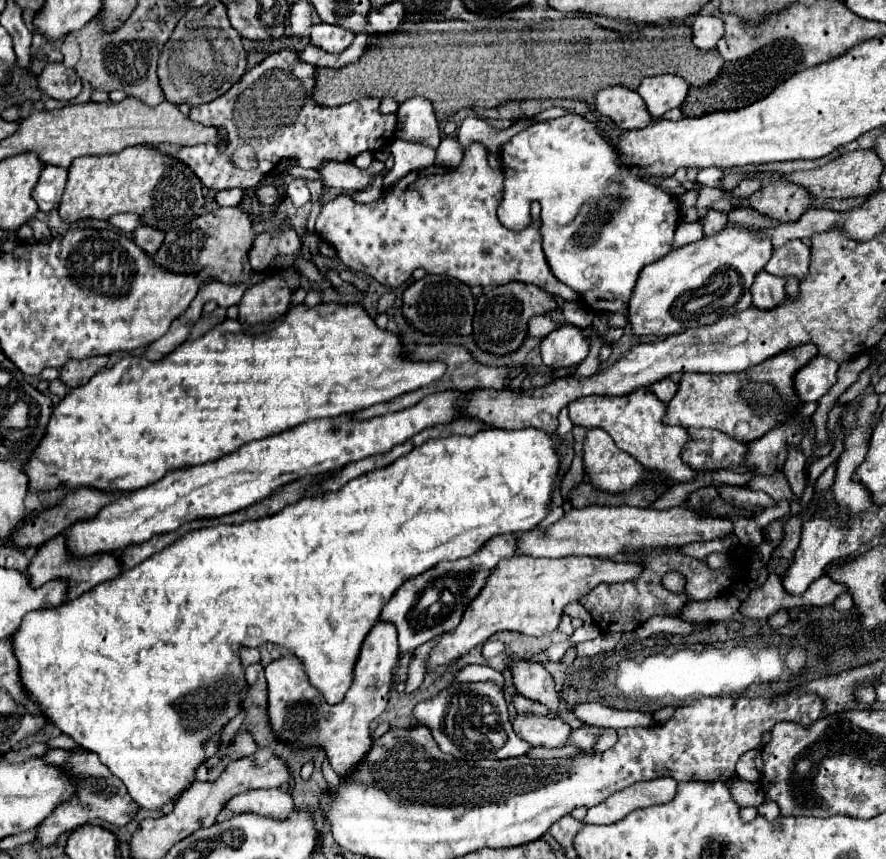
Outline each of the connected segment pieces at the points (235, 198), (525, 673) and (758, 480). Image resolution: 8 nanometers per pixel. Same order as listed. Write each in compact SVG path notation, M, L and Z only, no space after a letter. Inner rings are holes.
M238 186L238 188L228 188L228 190L222 190L216 194L216 202L220 206L238 206L240 200L244 196L244 188Z
M510 658L508 666L512 670L512 682L514 682L518 694L546 704L552 712L560 710L560 698L554 690L554 678L542 664L530 662L526 658L522 658L522 660Z
M782 472L778 474L772 474L772 476L754 476L750 478L750 482L746 484L746 488L754 488L754 490L762 490L766 494L770 494L770 498L774 502L780 502L780 500L788 500L788 502L794 502L796 496L794 492L790 490L790 484L786 480L786 476Z

